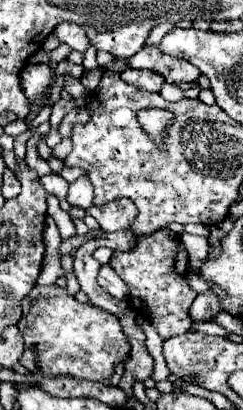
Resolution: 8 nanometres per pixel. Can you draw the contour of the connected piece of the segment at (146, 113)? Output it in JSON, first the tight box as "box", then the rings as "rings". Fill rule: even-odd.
{"box":[139,108,171,142],"rings":[[[147,108],[139,112],[139,122],[145,128],[147,134],[151,134],[153,138],[157,138],[161,142],[161,132],[165,130],[165,126],[171,122],[171,112],[167,110],[159,110],[159,108]]]}

